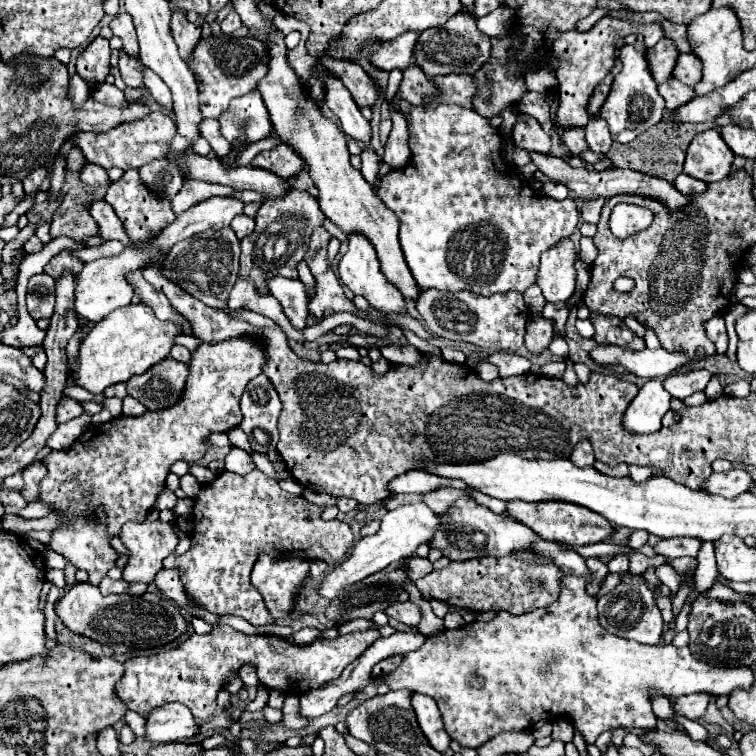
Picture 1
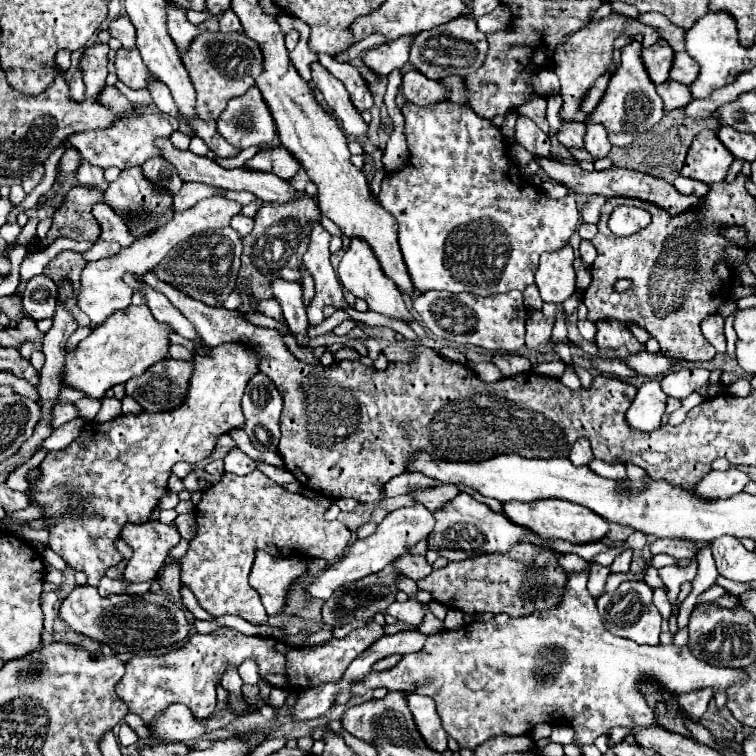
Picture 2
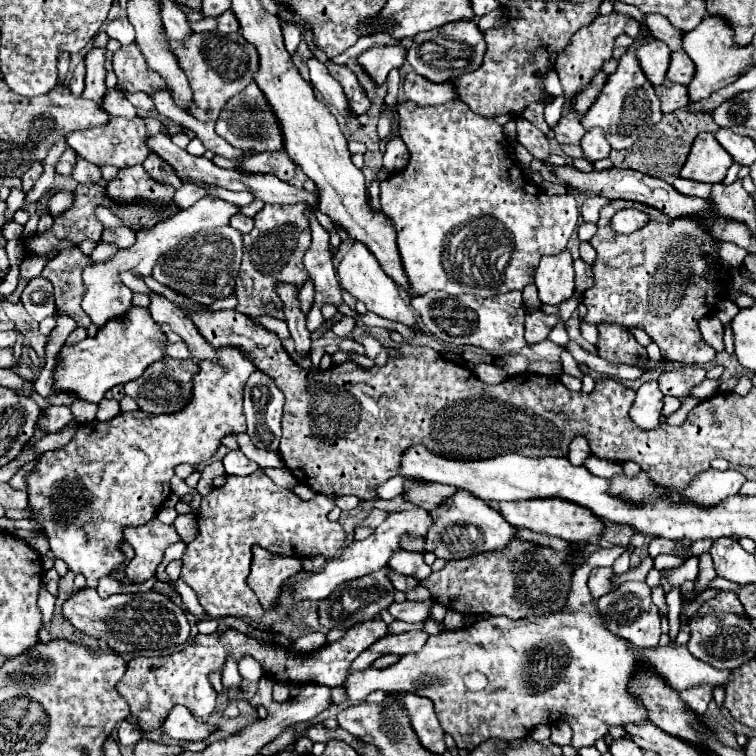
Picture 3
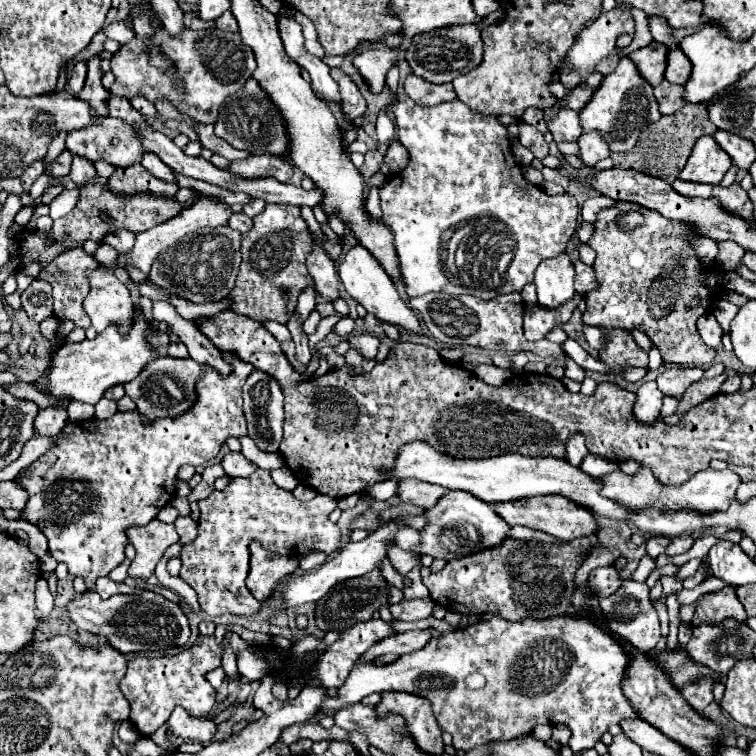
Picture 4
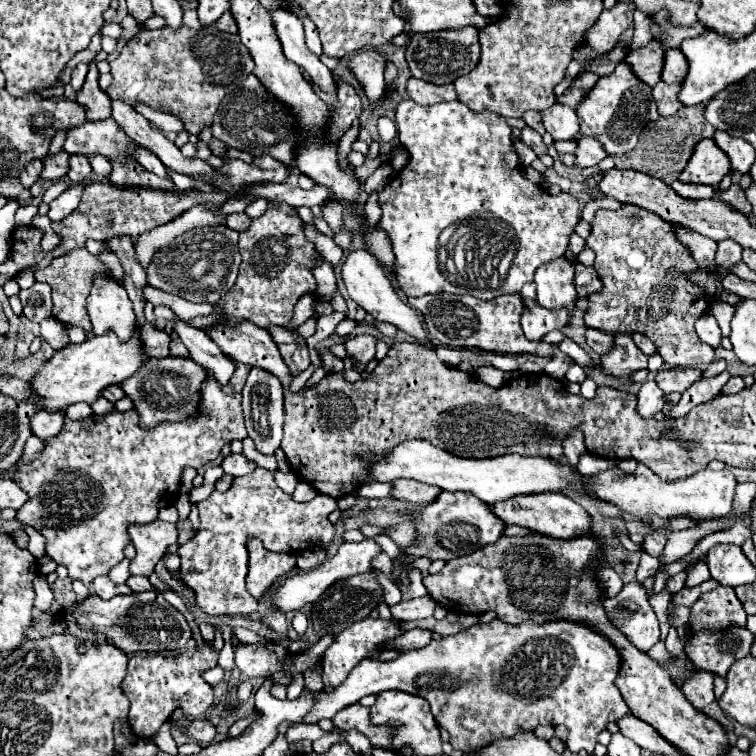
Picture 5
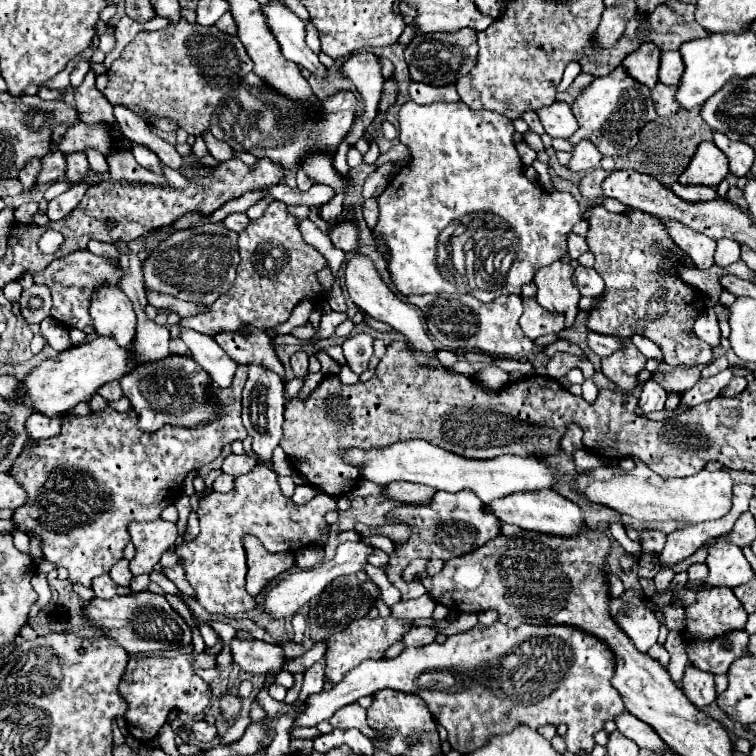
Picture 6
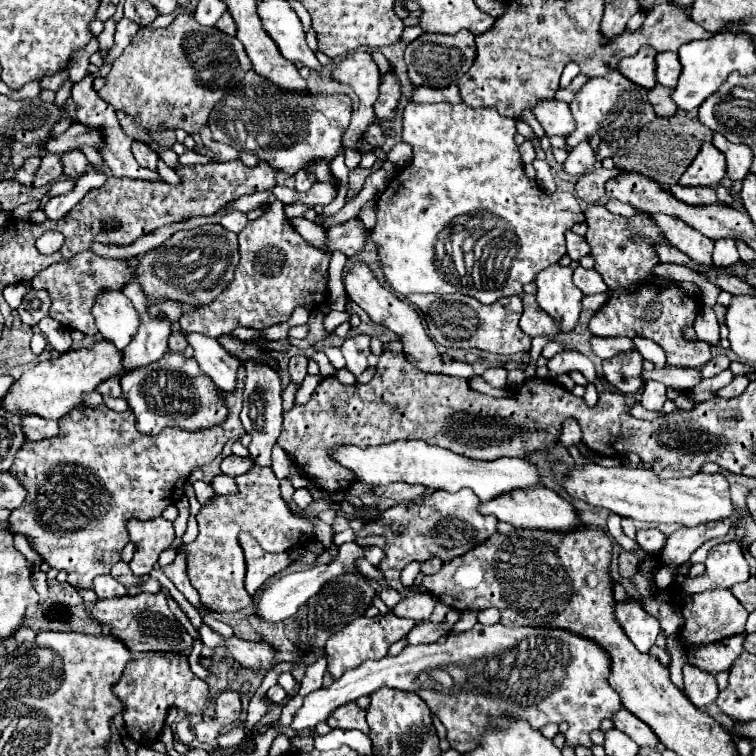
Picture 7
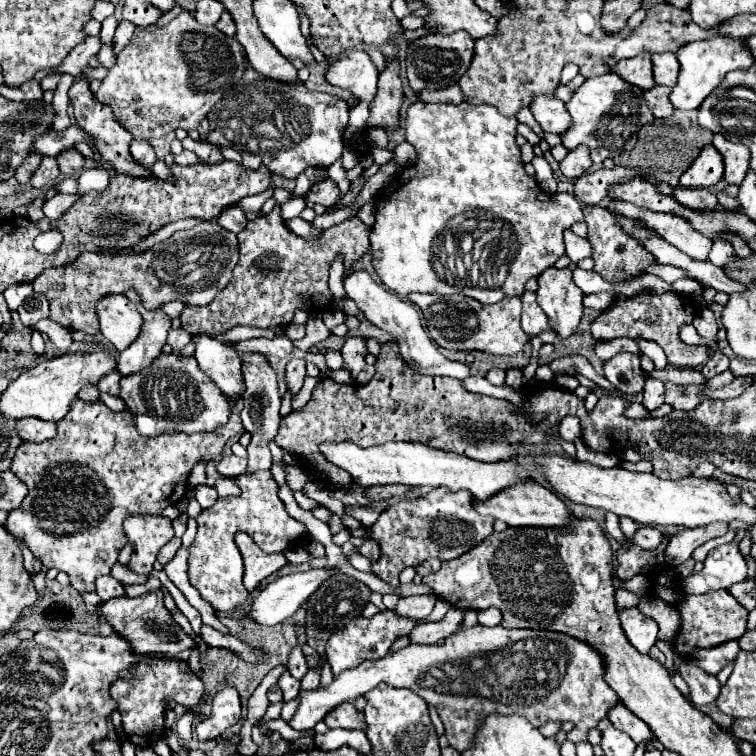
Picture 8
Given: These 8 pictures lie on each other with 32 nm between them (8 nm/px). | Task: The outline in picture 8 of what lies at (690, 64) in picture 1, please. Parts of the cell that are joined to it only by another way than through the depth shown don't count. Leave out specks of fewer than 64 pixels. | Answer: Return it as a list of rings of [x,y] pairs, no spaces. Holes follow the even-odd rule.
[[[664,52],[664,54],[654,54],[652,56],[652,72],[654,72],[654,82],[660,86],[676,86],[678,70],[680,64],[676,60],[676,54]]]

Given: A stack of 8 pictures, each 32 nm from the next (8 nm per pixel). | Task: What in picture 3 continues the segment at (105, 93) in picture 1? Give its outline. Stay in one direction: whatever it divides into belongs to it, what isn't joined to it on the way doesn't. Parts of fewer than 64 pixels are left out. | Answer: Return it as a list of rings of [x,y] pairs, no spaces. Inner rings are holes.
[[[112,88],[104,96],[104,108],[106,108],[106,112],[110,112],[110,116],[124,116],[124,118],[136,118],[138,116],[138,110],[126,100],[126,96],[112,90]]]

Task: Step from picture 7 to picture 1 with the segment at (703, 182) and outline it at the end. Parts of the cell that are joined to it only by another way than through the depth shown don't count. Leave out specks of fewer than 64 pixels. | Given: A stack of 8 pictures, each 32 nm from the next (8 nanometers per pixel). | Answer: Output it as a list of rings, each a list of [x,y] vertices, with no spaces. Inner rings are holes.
[[[704,130],[694,136],[684,162],[684,174],[706,184],[720,182],[728,176],[734,154],[728,150],[718,130]]]

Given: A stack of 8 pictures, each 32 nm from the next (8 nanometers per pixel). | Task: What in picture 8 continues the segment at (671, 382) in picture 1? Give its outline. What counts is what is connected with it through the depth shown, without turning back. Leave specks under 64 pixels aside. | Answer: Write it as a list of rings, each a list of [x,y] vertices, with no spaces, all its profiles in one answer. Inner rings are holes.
[[[668,366],[662,374],[662,382],[672,384],[706,384],[704,374],[698,368],[672,368]]]

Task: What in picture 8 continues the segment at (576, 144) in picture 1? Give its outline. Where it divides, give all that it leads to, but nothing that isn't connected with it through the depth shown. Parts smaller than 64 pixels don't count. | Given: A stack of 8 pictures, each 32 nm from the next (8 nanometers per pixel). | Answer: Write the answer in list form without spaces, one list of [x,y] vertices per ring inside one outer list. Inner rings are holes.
[[[534,96],[530,112],[534,114],[536,122],[542,126],[544,132],[562,134],[572,124],[572,118],[568,116],[564,102],[558,100],[556,96]]]

